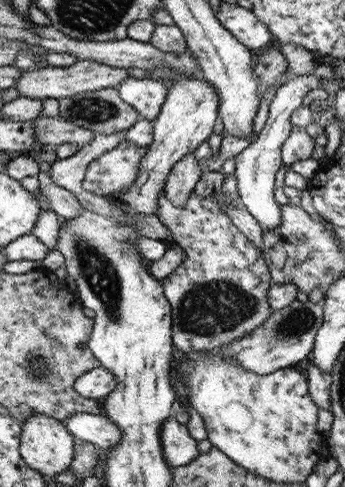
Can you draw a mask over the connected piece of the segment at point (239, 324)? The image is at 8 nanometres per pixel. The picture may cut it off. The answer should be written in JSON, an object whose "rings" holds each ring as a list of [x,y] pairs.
{"rings":[[[164,189],[158,197],[156,214],[172,232],[164,242],[184,250],[180,266],[160,281],[171,306],[173,344],[183,354],[228,345],[250,334],[274,312],[267,302],[272,281],[263,252],[234,226],[222,204],[238,206],[222,191],[202,197],[192,192],[180,207],[166,197]]]}

